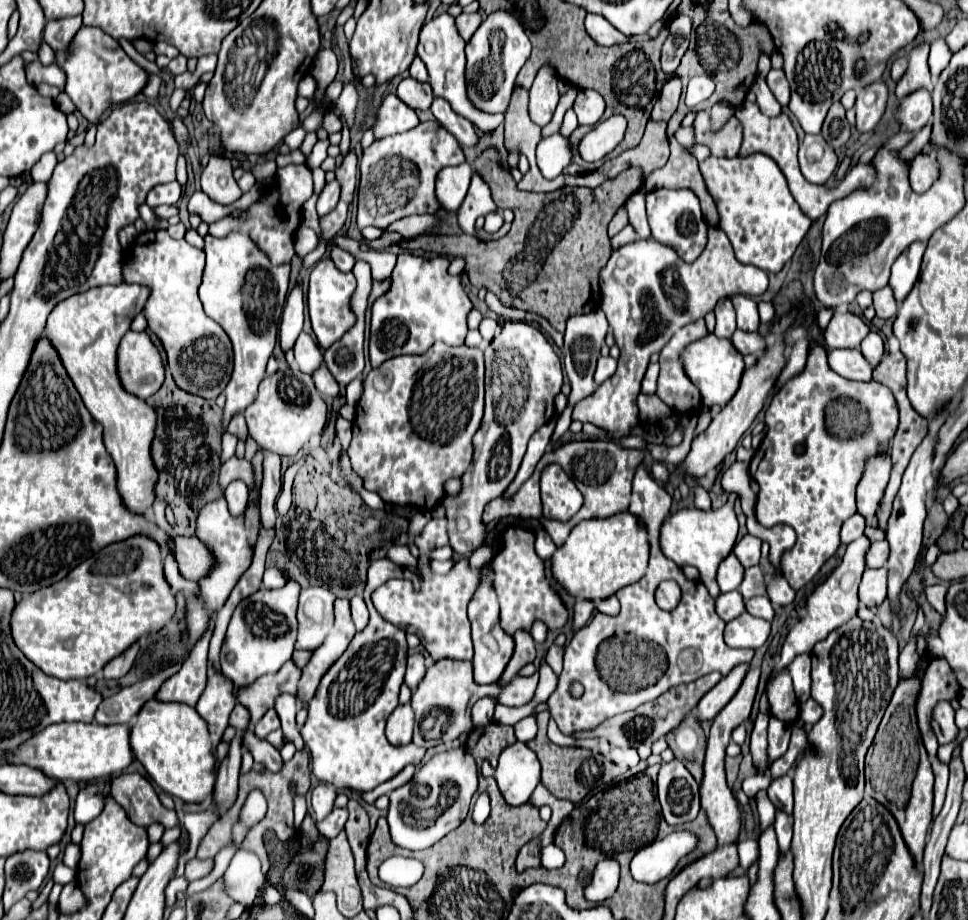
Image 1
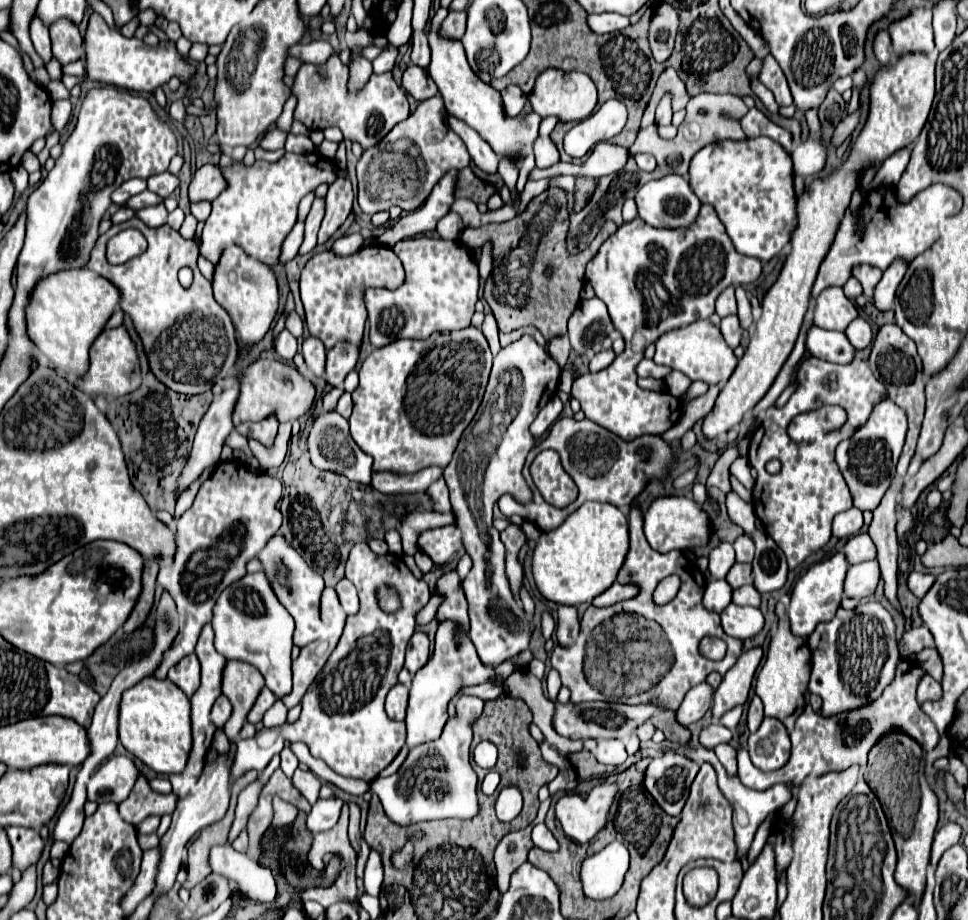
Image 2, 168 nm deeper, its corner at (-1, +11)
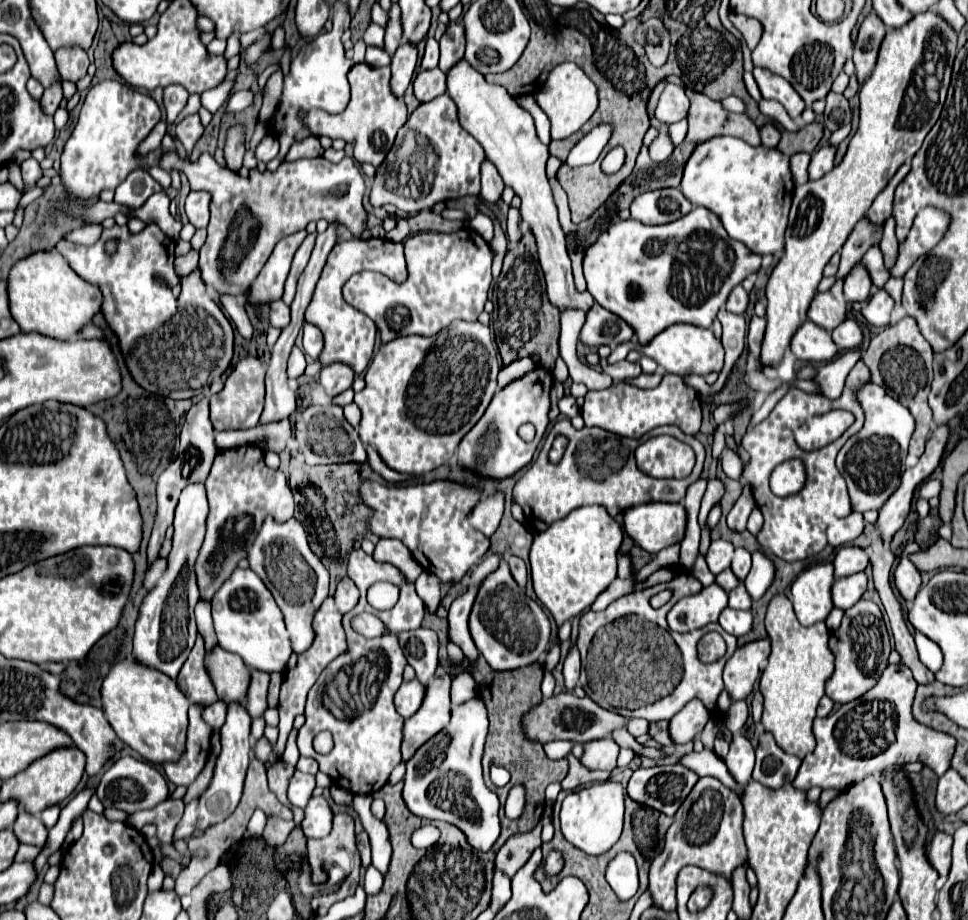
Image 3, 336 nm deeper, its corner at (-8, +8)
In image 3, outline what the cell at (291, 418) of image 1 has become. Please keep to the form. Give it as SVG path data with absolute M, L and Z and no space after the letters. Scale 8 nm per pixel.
M244 357L230 377L226 379L224 389L218 395L210 397L210 417L218 431L224 429L250 429L258 425L258 419L264 409L264 377L266 367L256 357Z

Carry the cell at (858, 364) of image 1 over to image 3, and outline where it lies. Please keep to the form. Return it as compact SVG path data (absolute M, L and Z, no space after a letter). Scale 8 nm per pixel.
M806 321L796 331L790 349L800 361L808 361L808 363L826 363L840 353L830 333L826 329L820 329L812 321Z

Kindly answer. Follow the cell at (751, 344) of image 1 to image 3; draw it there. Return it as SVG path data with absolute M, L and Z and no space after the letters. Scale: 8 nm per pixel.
M720 309L718 313L718 319L722 323L722 343L724 343L724 349L726 349L726 359L724 359L724 379L728 375L728 371L734 367L734 363L738 361L738 357L742 355L744 351L744 345L746 345L746 321L742 315L734 315L734 313L728 313L726 309Z

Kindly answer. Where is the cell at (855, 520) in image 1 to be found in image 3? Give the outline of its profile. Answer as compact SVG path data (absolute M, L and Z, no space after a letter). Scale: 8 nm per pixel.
M850 513L848 517L834 519L830 523L826 535L828 535L828 543L832 547L840 547L840 545L846 545L846 543L854 541L862 531L864 531L862 513Z

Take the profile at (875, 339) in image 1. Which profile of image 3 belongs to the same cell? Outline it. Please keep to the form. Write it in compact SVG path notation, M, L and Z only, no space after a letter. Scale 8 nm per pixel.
M848 319L844 323L840 323L834 331L832 331L832 339L836 341L836 345L842 349L842 351L852 351L852 349L858 349L864 341L864 333L862 333L862 327L858 325L856 319Z

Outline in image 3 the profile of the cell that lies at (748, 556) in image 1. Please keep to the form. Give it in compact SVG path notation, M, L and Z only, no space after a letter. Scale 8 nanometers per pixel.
M744 547L736 549L736 555L732 559L732 571L736 573L736 577L740 577L740 581L746 579L748 571L750 571L750 551Z

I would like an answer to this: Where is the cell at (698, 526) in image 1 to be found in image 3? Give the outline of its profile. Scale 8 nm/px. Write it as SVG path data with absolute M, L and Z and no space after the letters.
M648 503L624 513L624 531L644 551L658 551L680 543L686 533L686 509L682 503Z

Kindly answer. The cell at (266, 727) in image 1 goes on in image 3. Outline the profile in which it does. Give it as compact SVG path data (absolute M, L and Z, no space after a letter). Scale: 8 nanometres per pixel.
M252 671L252 681L250 681L248 699L246 699L246 709L252 719L262 717L264 711L268 709L268 687L270 687L270 675Z

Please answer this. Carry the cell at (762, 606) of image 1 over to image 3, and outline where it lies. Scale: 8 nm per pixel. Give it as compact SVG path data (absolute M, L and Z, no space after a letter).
M738 585L734 591L728 593L730 595L730 601L728 601L728 607L732 609L750 609L752 607L752 597L750 593L746 591L744 585Z

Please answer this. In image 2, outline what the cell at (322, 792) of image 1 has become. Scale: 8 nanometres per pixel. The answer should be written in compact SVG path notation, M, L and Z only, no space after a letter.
M295 770L295 774L293 774L293 778L291 778L291 782L293 782L293 786L301 792L301 796L309 802L309 804L313 804L313 802L317 802L317 798L319 798L319 788L321 788L321 780L313 774L313 772L303 772L303 770Z

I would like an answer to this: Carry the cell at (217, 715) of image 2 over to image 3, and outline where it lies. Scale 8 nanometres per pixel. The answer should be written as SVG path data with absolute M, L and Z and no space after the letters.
M218 699L216 703L212 703L212 705L208 705L208 707L204 709L202 717L204 717L204 721L206 721L210 727L220 729L220 727L224 725L224 721L226 721L226 713L228 713L228 703L224 703L224 701Z

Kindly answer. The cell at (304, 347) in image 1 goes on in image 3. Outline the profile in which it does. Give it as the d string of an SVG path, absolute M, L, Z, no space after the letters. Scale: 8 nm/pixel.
M282 299L270 303L270 317L268 317L268 321L270 321L272 327L278 327L278 329L288 327L288 323L290 323L290 307Z

